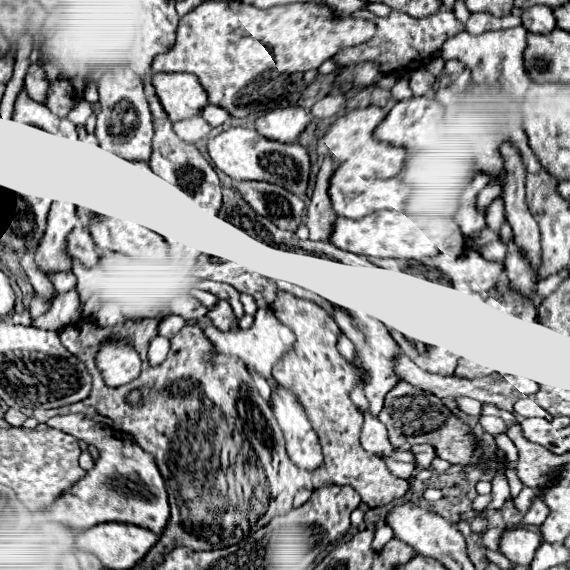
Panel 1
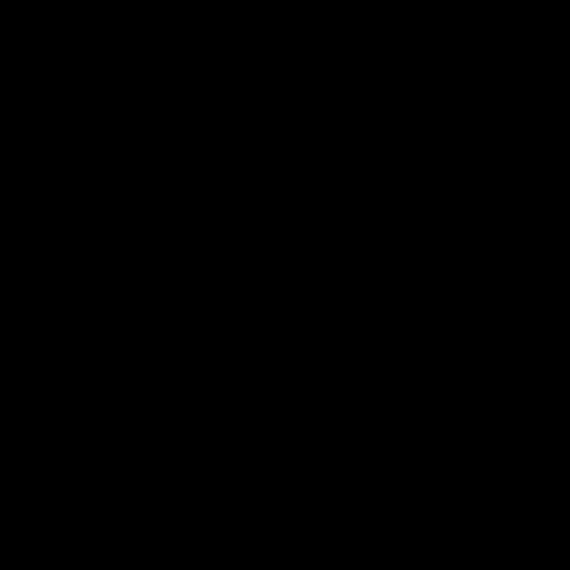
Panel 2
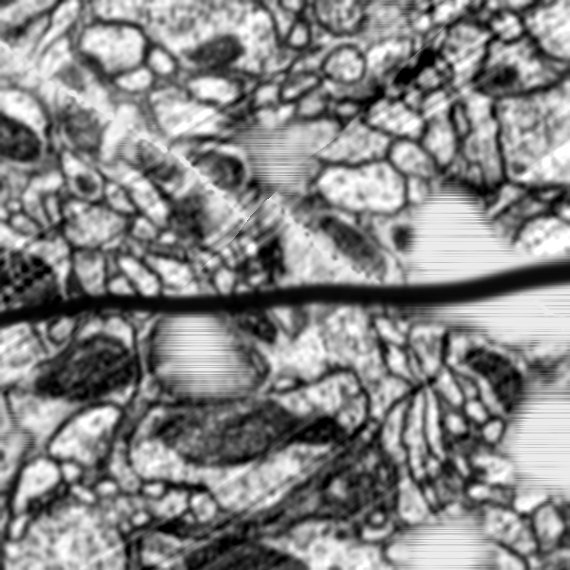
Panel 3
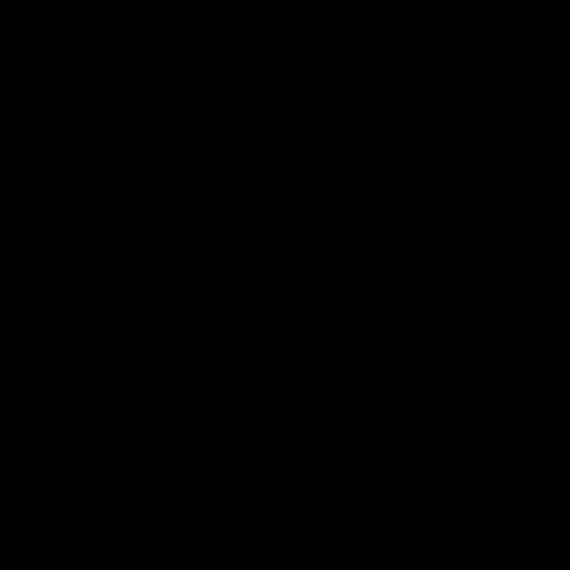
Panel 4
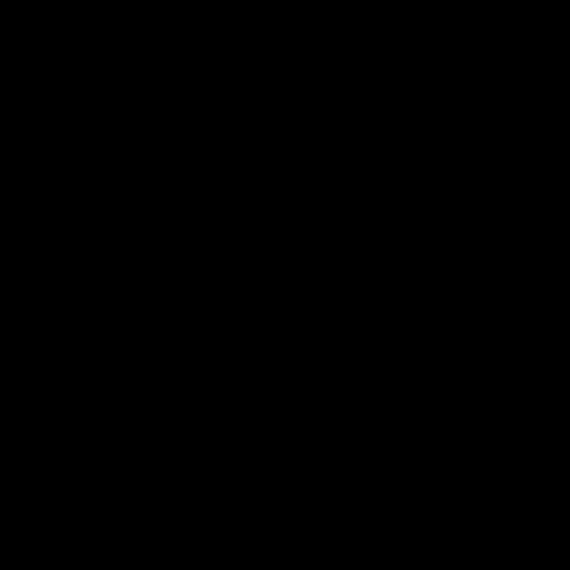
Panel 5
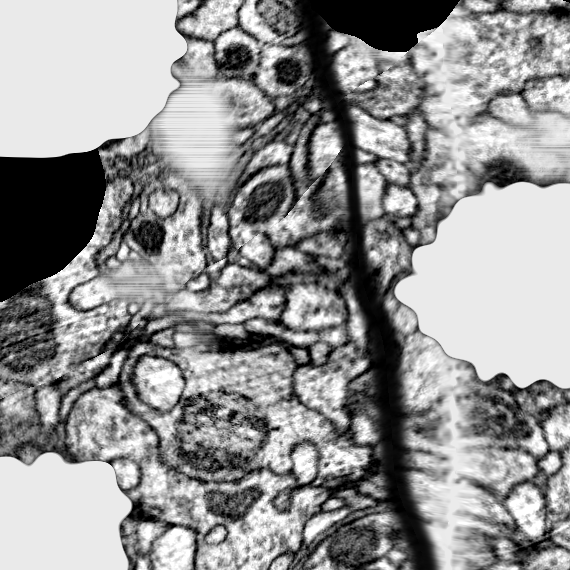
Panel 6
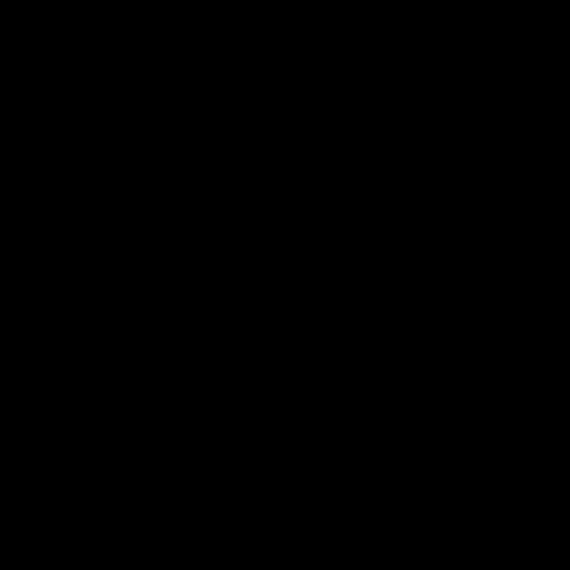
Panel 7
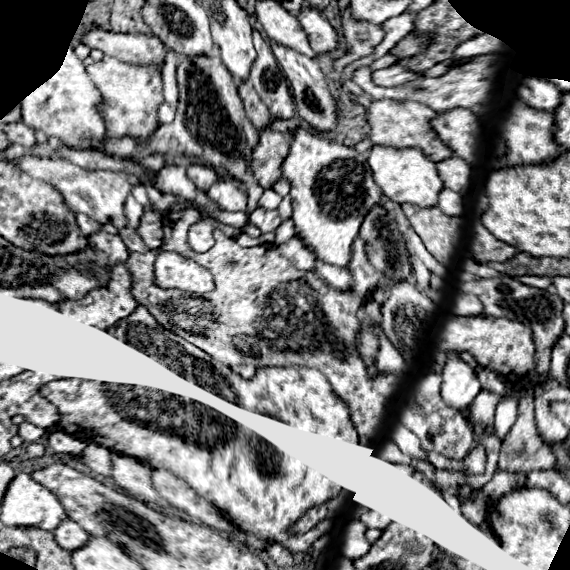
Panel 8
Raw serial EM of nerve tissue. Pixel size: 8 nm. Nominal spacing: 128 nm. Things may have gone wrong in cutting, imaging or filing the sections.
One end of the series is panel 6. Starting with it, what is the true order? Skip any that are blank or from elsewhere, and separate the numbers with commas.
6, 8, 3, 1

